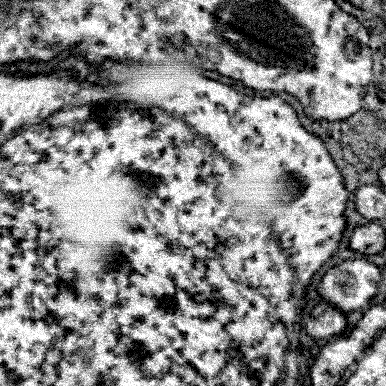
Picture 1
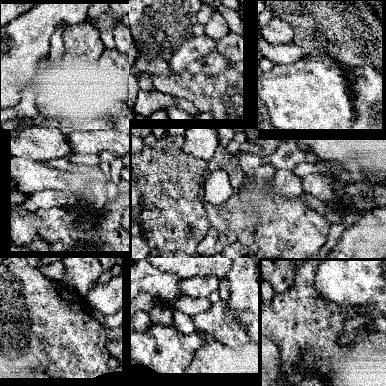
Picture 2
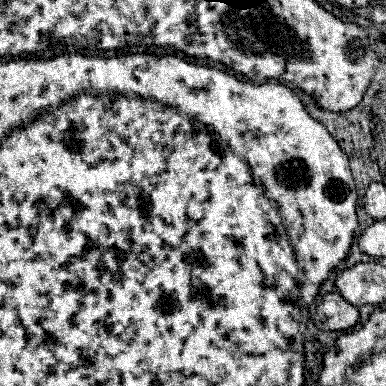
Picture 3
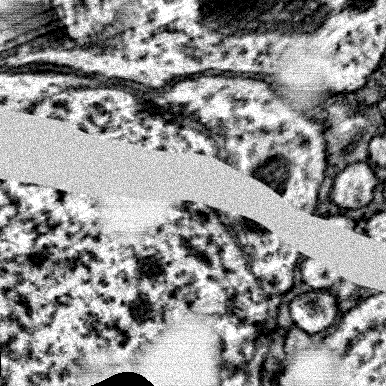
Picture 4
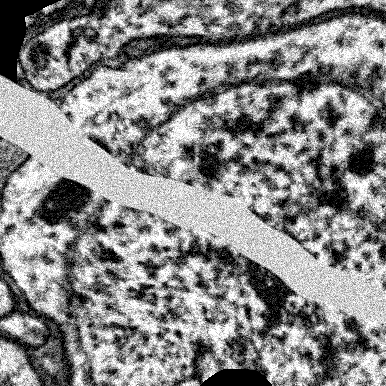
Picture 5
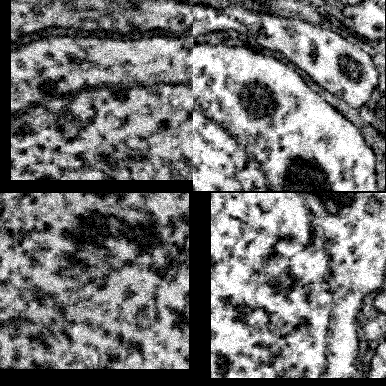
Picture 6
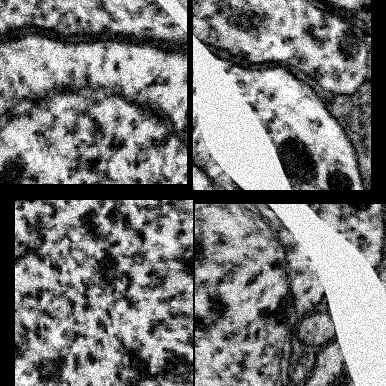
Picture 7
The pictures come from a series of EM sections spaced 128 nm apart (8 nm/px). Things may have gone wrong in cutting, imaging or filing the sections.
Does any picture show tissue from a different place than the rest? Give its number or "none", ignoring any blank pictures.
2

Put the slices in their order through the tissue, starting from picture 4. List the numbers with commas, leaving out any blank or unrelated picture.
4, 1, 3, 7, 5, 6

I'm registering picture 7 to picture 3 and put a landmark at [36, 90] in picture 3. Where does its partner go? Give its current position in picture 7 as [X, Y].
[12, 86]

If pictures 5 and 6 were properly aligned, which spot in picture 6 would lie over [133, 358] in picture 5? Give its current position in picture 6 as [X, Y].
[270, 360]

